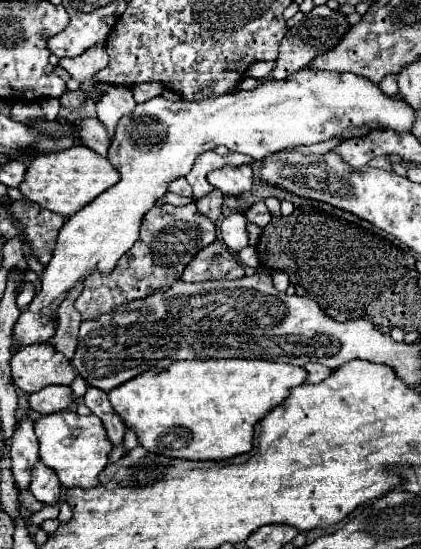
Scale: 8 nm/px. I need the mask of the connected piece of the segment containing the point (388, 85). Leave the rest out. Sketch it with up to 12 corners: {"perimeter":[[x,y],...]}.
{"perimeter":[[395,75],[387,77],[379,83],[387,97],[397,95],[397,79]]}

